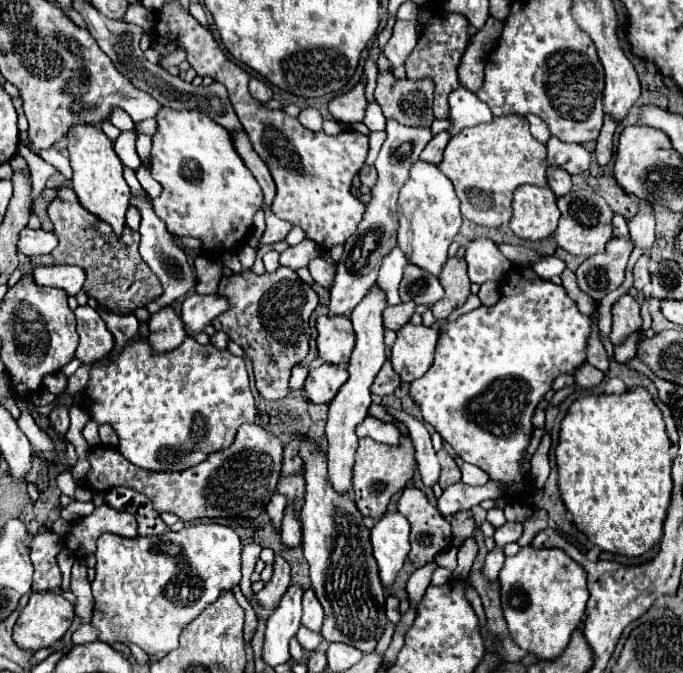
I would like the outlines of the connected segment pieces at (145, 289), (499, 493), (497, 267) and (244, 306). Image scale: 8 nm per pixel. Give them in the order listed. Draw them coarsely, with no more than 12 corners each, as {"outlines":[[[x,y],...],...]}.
{"outlines":[[[64,184],[48,206],[58,246],[100,306],[130,314],[162,286],[140,234],[86,212]],[[456,482],[438,498],[438,510],[450,518],[482,500],[504,496],[504,484]],[[490,238],[470,240],[464,258],[476,284],[504,278],[512,262]],[[280,266],[222,278],[214,320],[252,358],[260,396],[288,394],[316,292]]]}

